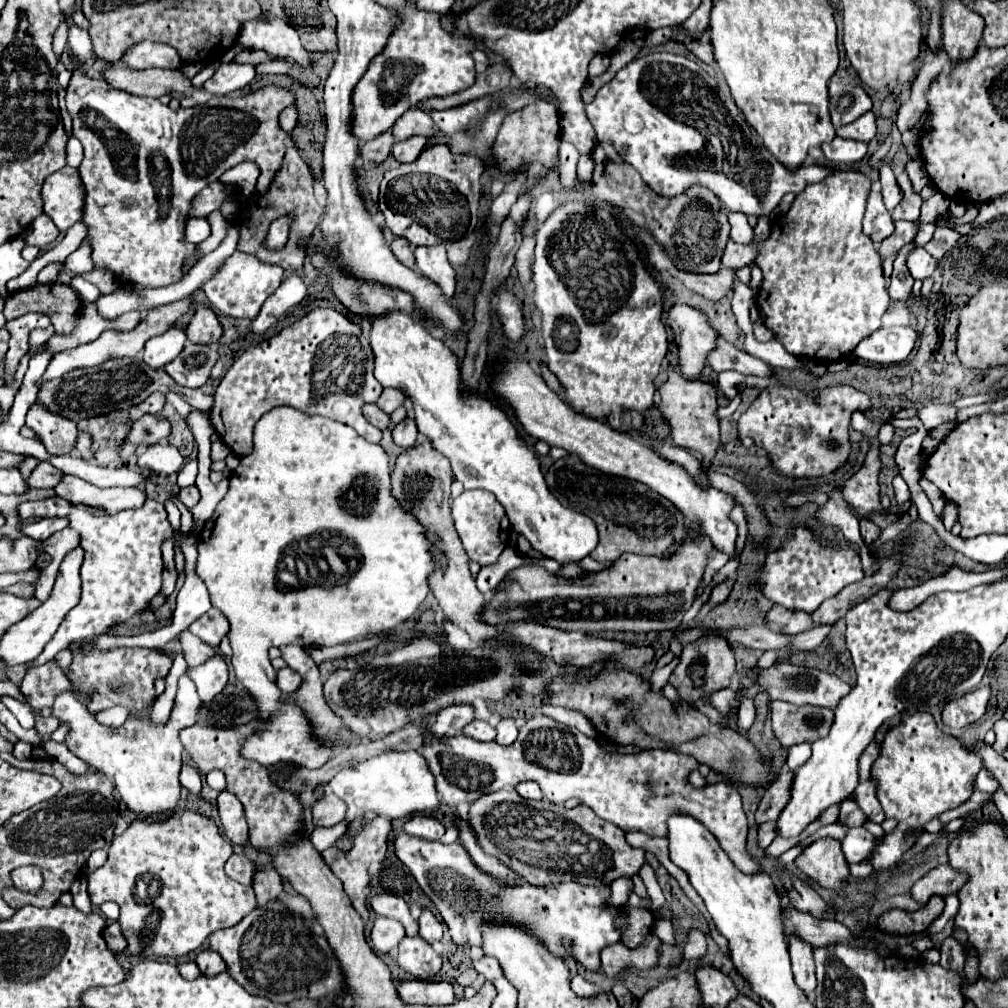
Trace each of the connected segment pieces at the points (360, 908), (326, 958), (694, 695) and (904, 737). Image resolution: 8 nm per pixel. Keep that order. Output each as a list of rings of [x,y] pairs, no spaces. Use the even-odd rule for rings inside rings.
[[[356,816],[350,824],[346,834],[352,838],[352,848],[348,850],[340,850],[338,846],[330,846],[322,852],[326,864],[332,868],[332,872],[342,880],[344,890],[352,902],[352,906],[356,908],[356,912],[362,916],[364,922],[368,922],[368,908],[366,908],[366,888],[370,884],[370,874],[368,874],[368,866],[370,862],[382,862],[386,858],[388,852],[388,836],[392,832],[392,824],[388,818],[384,816],[376,816],[370,822],[364,822],[364,816]]]
[[[270,900],[266,906],[260,906],[252,914],[242,918],[240,924],[210,934],[208,944],[224,958],[224,962],[228,964],[228,974],[232,974],[232,978],[254,996],[264,996],[272,1002],[290,1004],[298,998],[322,998],[328,994],[342,994],[342,972],[338,960],[334,958],[332,948],[328,946],[326,938],[318,934],[318,928],[314,924],[316,922],[312,918],[308,920],[300,914],[294,914],[282,902]]]
[[[710,630],[706,636],[684,644],[680,664],[674,668],[668,682],[678,690],[682,702],[696,704],[696,700],[706,700],[708,702],[708,696],[712,692],[730,686],[730,678],[734,676],[734,672],[736,672],[734,652],[732,652],[728,640],[722,638],[718,632]]]
[[[902,712],[898,724],[890,726],[884,734],[880,756],[872,764],[870,778],[876,782],[876,798],[886,818],[898,822],[870,858],[874,872],[882,874],[900,866],[904,854],[912,850],[916,840],[924,834],[924,824],[970,800],[976,774],[982,768],[984,762],[980,754],[970,752],[960,738],[942,732],[930,712]]]

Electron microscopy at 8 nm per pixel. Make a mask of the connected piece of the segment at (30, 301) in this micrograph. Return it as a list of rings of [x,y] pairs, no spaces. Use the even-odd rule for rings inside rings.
[[[36,284],[28,290],[14,292],[4,302],[6,320],[18,318],[26,312],[44,312],[52,318],[52,325],[57,333],[72,334],[78,324],[78,312],[74,312],[74,304],[82,304],[80,296],[72,286],[66,284]],[[70,314],[70,320],[64,316]]]

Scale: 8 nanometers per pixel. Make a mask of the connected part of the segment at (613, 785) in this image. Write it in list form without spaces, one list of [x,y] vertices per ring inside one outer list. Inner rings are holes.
[[[532,716],[518,732],[518,738],[510,746],[500,746],[494,740],[492,742],[478,742],[474,738],[468,738],[464,734],[458,736],[446,736],[436,738],[432,732],[432,726],[426,718],[420,720],[422,728],[422,754],[436,776],[436,790],[440,794],[440,800],[448,806],[456,806],[458,802],[474,802],[482,794],[502,790],[506,786],[516,788],[520,782],[534,780],[540,784],[544,796],[550,802],[556,802],[562,806],[570,798],[578,798],[584,806],[592,808],[598,818],[604,818],[606,822],[616,824],[624,832],[644,832],[648,836],[666,836],[668,834],[668,818],[676,814],[692,816],[696,818],[706,830],[716,836],[722,850],[728,854],[728,858],[744,872],[744,874],[756,874],[762,872],[762,866],[750,858],[746,852],[746,834],[748,834],[748,822],[742,808],[740,794],[736,792],[736,786],[730,782],[718,782],[712,784],[712,788],[692,788],[686,782],[686,776],[690,770],[696,768],[694,758],[688,758],[684,754],[676,754],[672,750],[644,750],[638,754],[604,754],[594,738],[588,738],[586,734],[578,732],[576,728],[564,726],[548,716]]]

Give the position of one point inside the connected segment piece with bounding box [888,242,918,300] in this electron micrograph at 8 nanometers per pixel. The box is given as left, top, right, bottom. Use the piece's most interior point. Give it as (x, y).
(901, 281)

